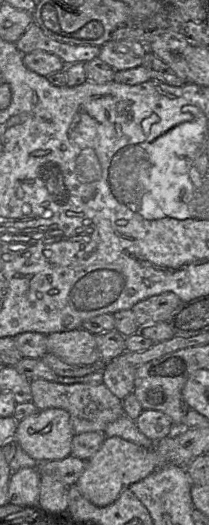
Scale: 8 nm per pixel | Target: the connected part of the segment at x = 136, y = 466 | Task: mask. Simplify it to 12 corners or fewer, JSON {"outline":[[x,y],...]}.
{"outline":[[173,433],[150,448],[106,437],[75,484],[103,507],[160,466],[192,455]]}

